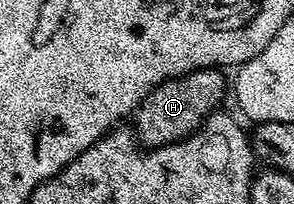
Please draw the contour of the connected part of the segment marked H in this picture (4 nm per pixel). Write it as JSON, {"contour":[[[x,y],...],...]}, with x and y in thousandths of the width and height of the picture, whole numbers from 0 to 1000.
{"contour":[[[687,328],[626,368],[568,387],[524,426],[452,549],[456,637],[500,730],[558,721],[639,681],[728,544],[762,520],[759,480],[779,466],[779,387],[738,328]]]}

